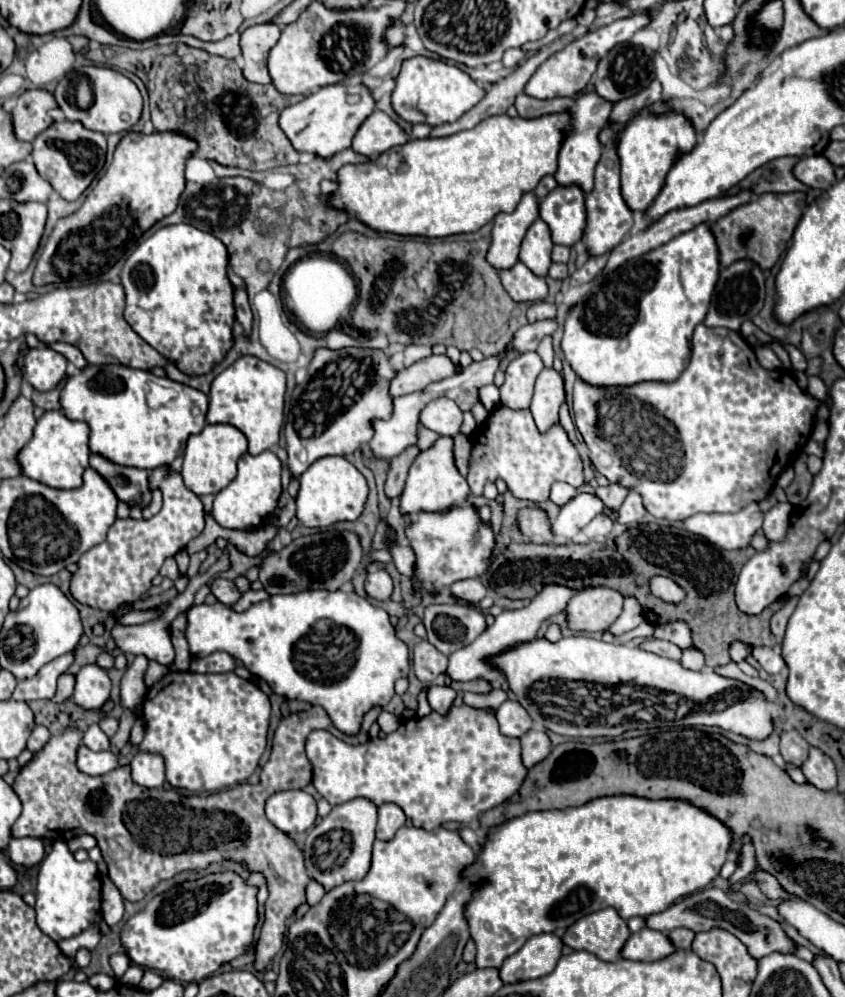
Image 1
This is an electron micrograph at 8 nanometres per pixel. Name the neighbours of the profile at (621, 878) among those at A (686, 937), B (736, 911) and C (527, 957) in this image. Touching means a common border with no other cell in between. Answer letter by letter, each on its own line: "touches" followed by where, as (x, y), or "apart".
A: apart
B: touches (678, 899)
C: touches (523, 945)

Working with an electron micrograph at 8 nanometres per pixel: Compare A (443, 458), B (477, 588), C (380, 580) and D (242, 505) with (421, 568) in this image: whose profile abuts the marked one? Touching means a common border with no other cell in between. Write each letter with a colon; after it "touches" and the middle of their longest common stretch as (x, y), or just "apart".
A: touches (439, 511)
B: touches (463, 579)
C: apart
D: apart

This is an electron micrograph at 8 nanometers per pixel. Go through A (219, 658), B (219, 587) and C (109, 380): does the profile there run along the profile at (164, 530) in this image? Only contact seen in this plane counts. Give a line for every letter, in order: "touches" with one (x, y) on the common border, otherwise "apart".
A: apart
B: apart
C: touches (158, 466)

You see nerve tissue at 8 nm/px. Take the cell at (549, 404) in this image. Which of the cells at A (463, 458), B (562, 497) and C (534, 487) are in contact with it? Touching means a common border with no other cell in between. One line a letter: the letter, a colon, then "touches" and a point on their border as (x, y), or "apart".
A: apart
B: apart
C: touches (536, 426)

